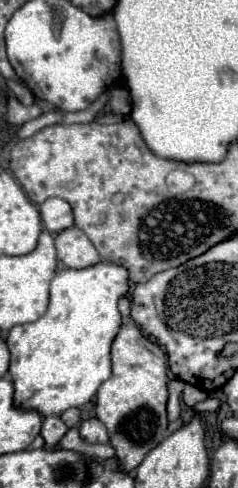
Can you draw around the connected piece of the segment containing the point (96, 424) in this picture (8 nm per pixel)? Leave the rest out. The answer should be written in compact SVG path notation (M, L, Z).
M97 418L83 420L81 426L79 426L79 432L81 432L81 438L83 438L85 442L91 442L91 444L95 444L95 442L105 444L105 442L109 440L107 428L103 428L103 422L97 420Z

